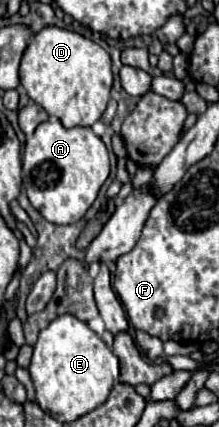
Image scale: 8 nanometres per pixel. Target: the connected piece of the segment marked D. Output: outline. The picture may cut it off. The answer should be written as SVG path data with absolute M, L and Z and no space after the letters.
M48 25L30 39L22 55L20 85L32 101L36 101L48 115L58 117L66 129L76 125L90 127L102 117L110 100L112 61L110 55L92 39Z

